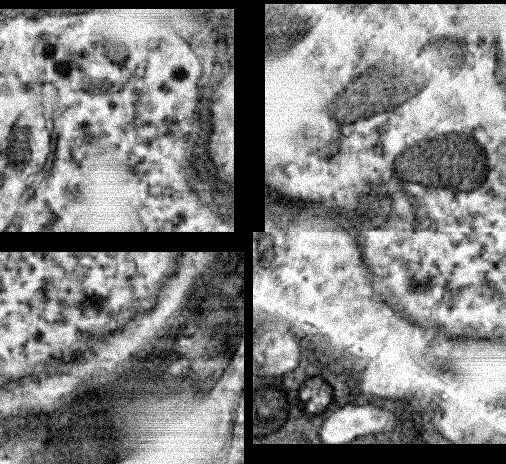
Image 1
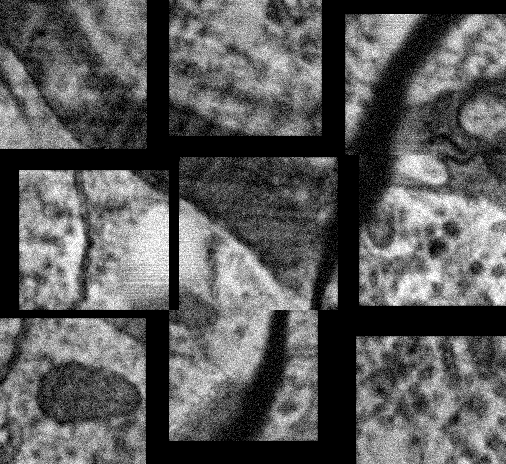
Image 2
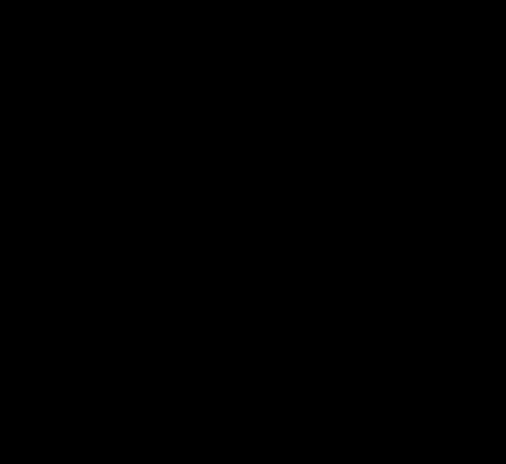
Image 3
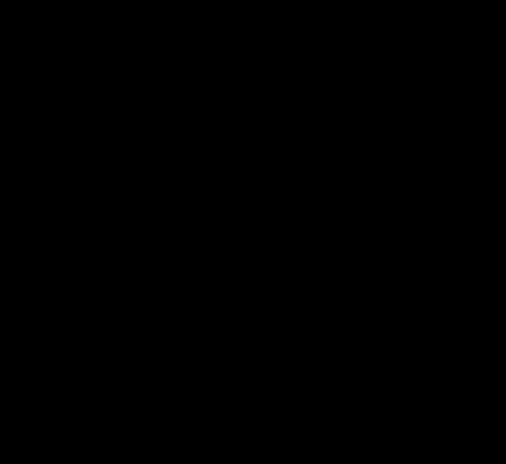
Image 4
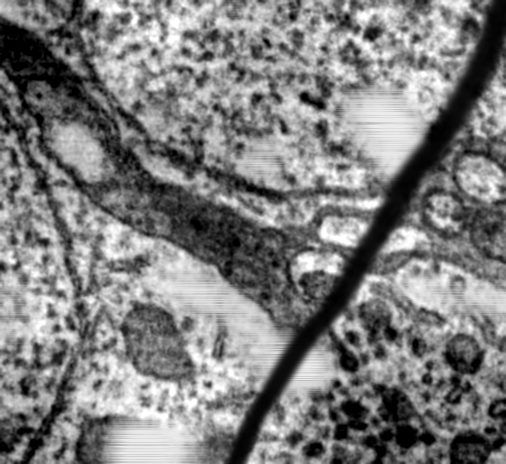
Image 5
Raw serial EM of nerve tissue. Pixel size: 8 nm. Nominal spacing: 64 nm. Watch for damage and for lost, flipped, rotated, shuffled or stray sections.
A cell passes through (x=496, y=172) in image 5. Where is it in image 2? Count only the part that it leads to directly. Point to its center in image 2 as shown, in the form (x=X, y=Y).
(x=487, y=117)

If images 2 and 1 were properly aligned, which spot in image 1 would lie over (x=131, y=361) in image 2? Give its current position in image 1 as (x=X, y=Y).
(x=401, y=129)

